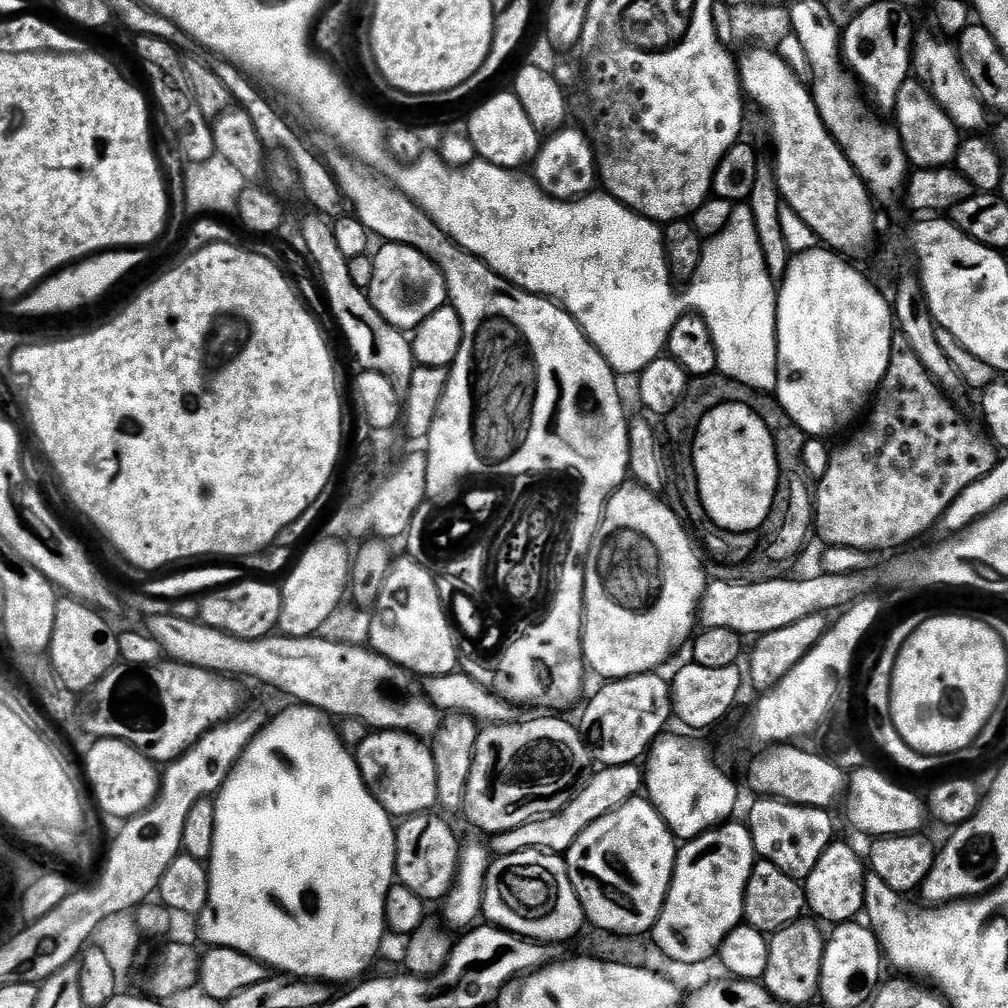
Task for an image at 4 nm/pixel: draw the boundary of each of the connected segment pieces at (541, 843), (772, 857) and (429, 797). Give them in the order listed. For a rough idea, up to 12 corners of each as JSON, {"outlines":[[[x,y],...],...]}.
{"outlines":[[[636,764],[601,767],[558,814],[495,833],[497,857],[567,854],[598,818],[637,799]],[[757,799],[761,860],[803,881],[833,843],[831,811]],[[376,730],[354,749],[389,816],[437,807],[432,749]]]}

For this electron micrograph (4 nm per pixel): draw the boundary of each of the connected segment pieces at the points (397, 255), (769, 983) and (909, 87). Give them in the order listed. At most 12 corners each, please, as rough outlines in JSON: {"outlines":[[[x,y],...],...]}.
{"outlines":[[[379,245],[374,310],[414,330],[449,303],[444,275],[418,250]],[[808,918],[771,933],[763,985],[785,1006],[817,999],[825,933]],[[916,78],[898,90],[894,127],[913,169],[946,168],[962,139]]]}

